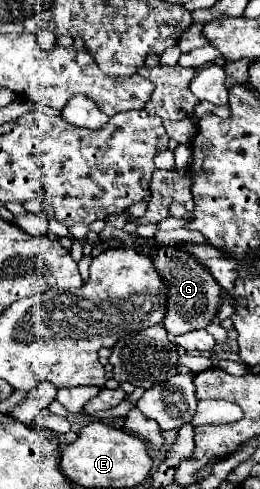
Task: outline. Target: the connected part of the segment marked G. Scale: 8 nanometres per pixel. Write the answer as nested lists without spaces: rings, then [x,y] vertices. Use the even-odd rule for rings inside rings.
[[[160,246],[156,250],[156,256],[152,256],[152,260],[168,292],[166,316],[162,320],[162,326],[166,328],[166,332],[172,336],[178,336],[192,330],[202,330],[208,324],[212,324],[224,300],[222,300],[220,284],[206,270],[206,266],[202,266],[192,254],[180,250],[178,246]]]

